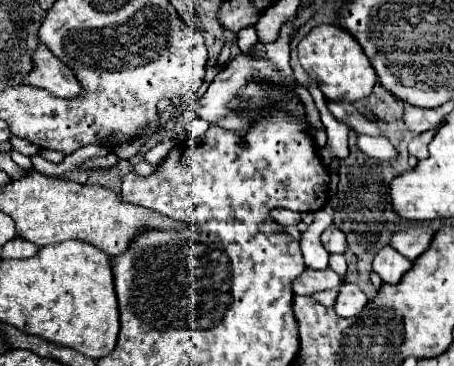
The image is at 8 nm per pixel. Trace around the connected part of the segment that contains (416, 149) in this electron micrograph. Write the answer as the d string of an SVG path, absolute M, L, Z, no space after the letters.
M428 130L428 132L418 134L418 136L408 144L408 152L410 152L412 156L416 156L418 160L428 158L428 144L430 144L430 140L434 138L434 134L436 134L436 130Z

